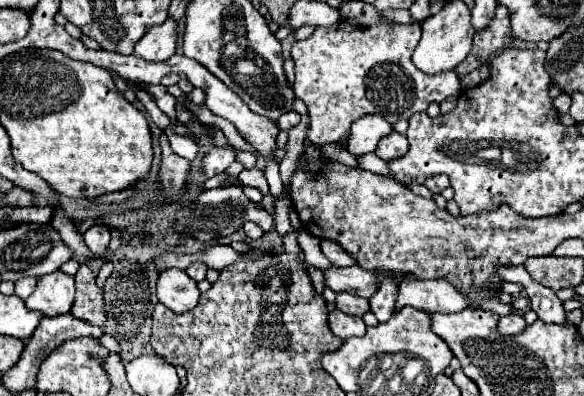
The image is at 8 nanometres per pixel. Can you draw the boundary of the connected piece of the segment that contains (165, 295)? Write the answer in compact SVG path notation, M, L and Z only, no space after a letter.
M181 269L163 271L157 279L157 299L175 313L193 309L199 301L199 289L193 279Z

